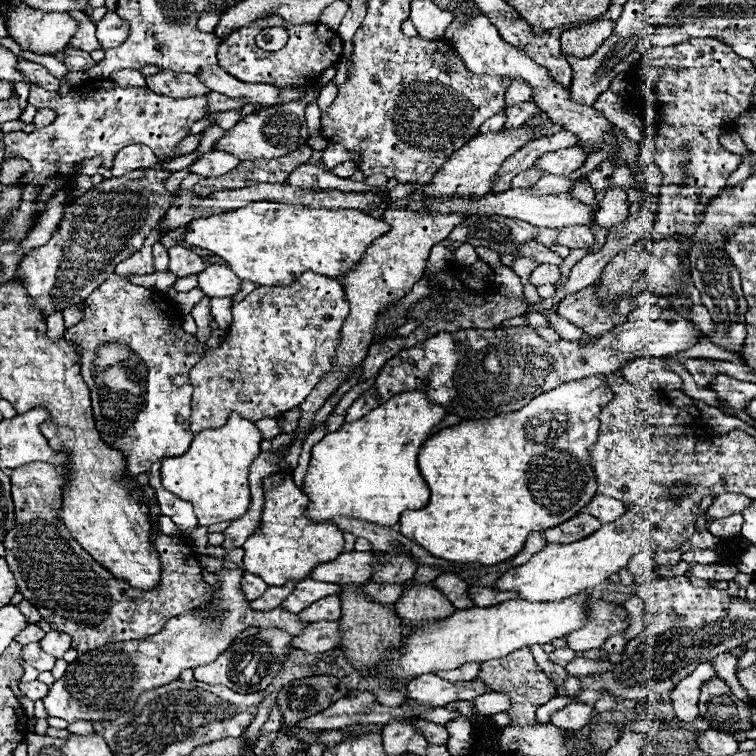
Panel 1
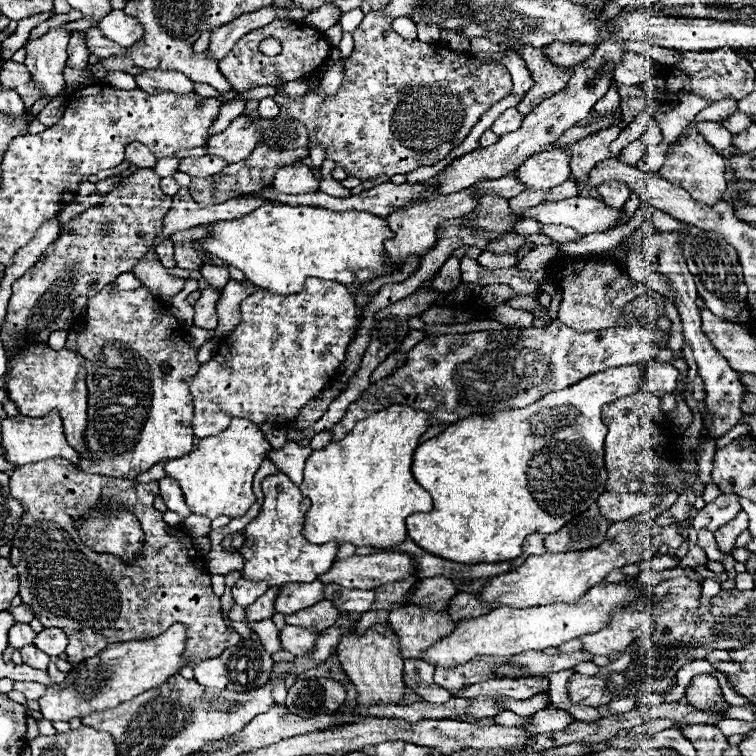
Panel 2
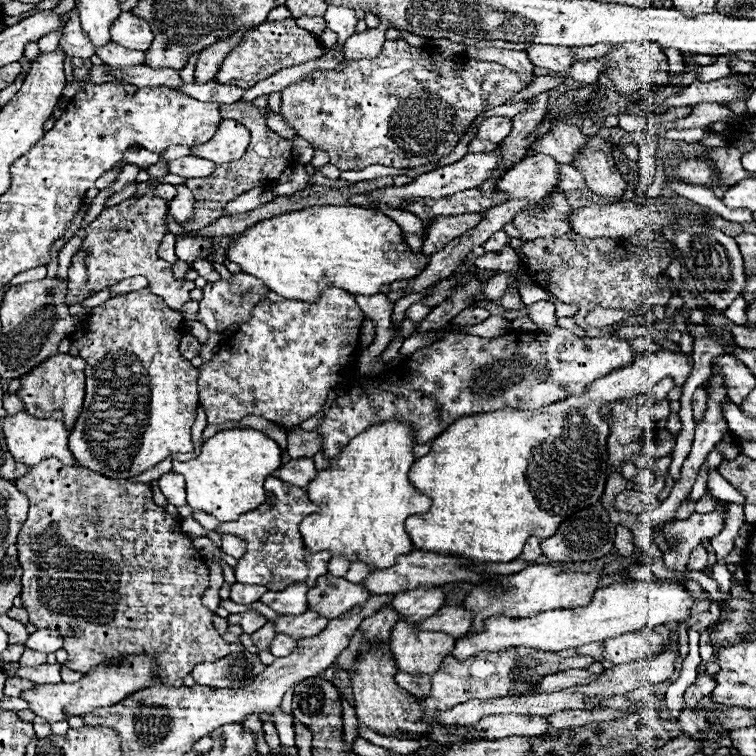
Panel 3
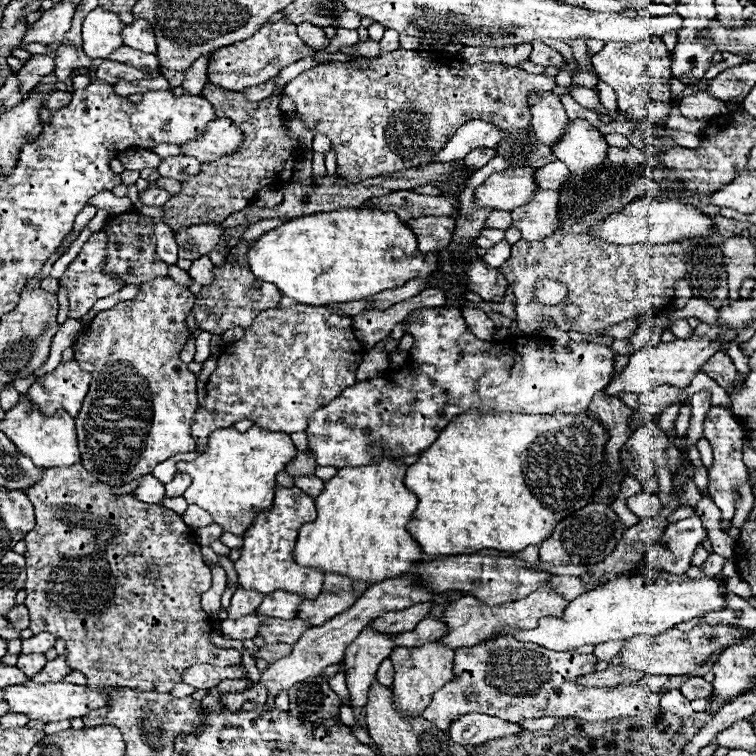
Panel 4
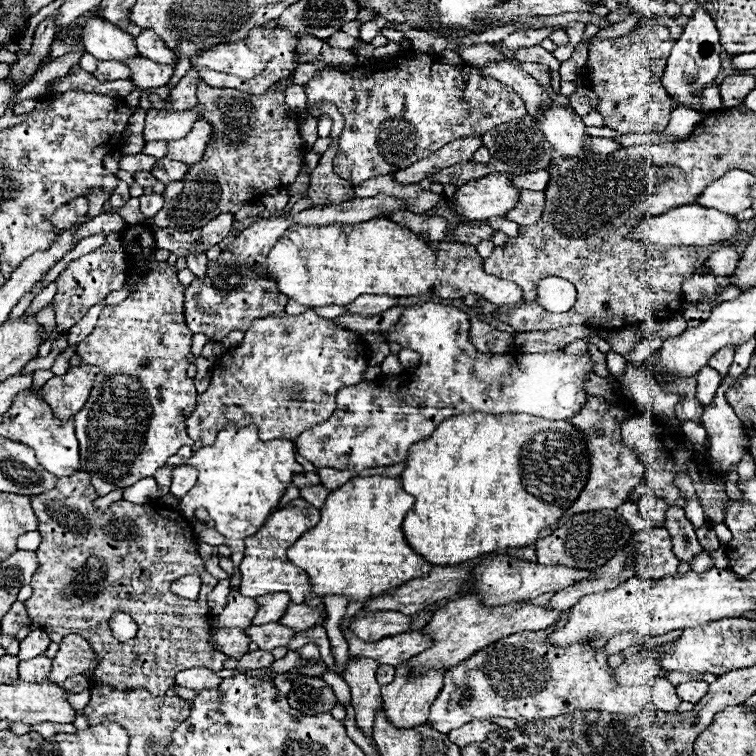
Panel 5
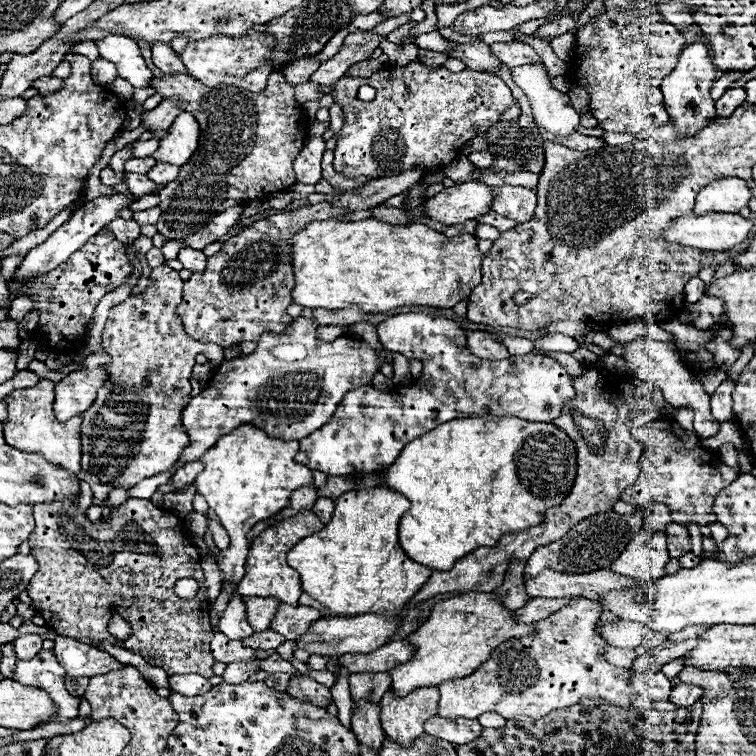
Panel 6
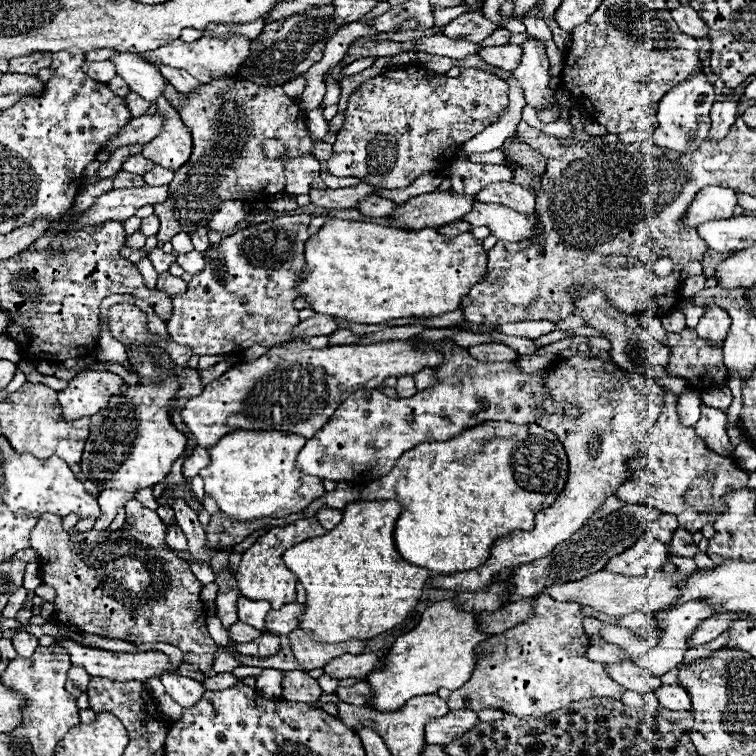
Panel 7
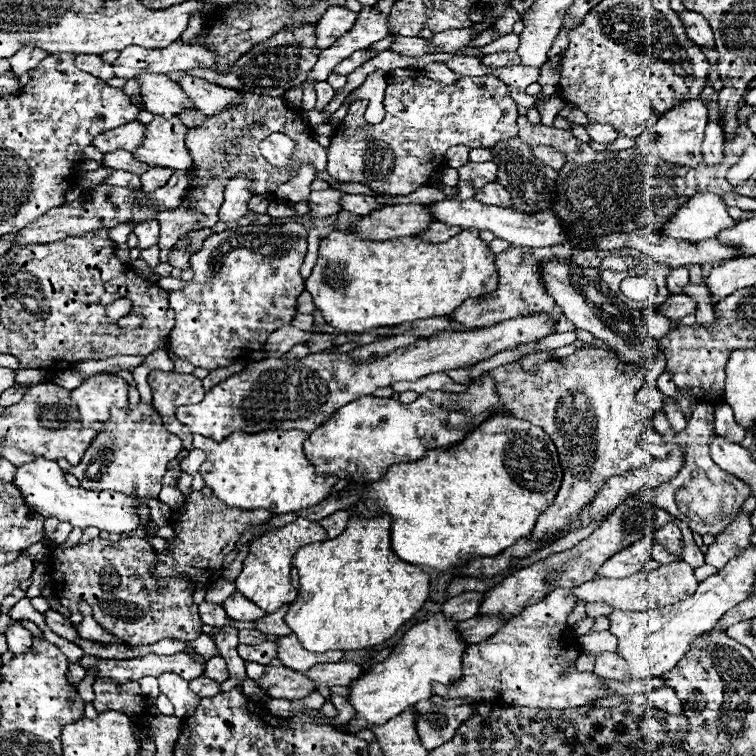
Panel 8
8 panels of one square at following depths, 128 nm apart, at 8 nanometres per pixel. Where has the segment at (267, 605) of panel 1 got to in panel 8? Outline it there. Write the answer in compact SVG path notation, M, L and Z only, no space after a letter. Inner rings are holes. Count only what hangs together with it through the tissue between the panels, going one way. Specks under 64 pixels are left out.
M214 656L206 662L206 670L204 670L204 676L212 678L212 680L218 680L218 682L224 682L228 680L228 666L224 662L224 658L220 656Z

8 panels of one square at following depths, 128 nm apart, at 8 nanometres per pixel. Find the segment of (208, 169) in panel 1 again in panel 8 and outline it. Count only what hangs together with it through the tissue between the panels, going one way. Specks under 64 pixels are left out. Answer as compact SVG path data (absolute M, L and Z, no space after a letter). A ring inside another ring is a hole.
M150 168L148 172L144 172L140 176L142 178L142 190L144 192L154 192L162 184L166 184L170 180L170 176L172 176L170 168Z

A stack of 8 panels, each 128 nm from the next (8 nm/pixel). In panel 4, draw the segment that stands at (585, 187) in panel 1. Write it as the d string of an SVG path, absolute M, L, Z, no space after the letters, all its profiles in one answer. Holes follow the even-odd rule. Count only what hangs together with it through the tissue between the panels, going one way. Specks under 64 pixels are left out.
M552 92L530 94L528 102L532 104L532 130L540 144L552 148L566 132L568 116L562 108L560 96Z

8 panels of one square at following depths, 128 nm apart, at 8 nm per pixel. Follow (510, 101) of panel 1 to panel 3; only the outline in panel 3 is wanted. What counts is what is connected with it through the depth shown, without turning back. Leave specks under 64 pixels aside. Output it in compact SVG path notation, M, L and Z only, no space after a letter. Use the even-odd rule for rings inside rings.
M468 46L466 56L474 58L474 60L482 60L482 62L498 62L498 64L510 68L512 72L516 72L518 76L522 76L528 84L532 84L536 78L534 64L530 64L528 52L524 52L524 50L504 50L504 48L494 48L494 46L486 46L486 48Z

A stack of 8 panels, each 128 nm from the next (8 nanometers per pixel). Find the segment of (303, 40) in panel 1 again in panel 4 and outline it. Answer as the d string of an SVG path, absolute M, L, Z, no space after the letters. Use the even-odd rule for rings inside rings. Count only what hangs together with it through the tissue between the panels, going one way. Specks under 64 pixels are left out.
M278 20L278 22L266 22L252 38L224 46L216 52L212 52L212 60L208 66L208 80L210 84L226 90L244 90L250 86L260 86L274 76L280 74L282 68L312 56L316 50L306 46L298 34L296 34L296 24L290 24L288 20Z

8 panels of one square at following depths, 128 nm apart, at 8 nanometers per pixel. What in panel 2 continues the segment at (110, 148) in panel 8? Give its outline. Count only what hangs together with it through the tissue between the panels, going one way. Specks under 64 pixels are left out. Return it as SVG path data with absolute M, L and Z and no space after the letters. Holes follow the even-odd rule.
M264 6L256 12L248 12L242 14L238 18L234 18L232 22L218 26L212 30L210 36L210 46L208 52L220 60L222 56L226 56L226 52L230 52L230 48L234 48L236 40L242 38L246 32L252 32L254 28L262 28L266 24L270 24L272 20L294 20L294 22L304 22L304 18L310 14L310 10L300 8L300 6L290 6L290 8L276 8L276 6Z

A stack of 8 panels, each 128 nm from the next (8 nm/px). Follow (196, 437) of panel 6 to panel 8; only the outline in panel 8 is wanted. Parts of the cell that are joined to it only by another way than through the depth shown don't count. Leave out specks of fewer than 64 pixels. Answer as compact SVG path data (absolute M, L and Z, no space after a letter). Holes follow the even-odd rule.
M538 314L518 316L474 332L438 332L430 338L418 340L416 344L396 348L384 358L372 358L370 362L354 362L348 354L340 354L336 350L308 354L304 358L264 358L250 362L242 372L222 380L218 386L206 392L202 402L178 408L176 418L190 426L194 434L212 438L216 442L238 430L256 434L260 430L296 428L310 434L314 428L324 424L330 414L344 404L358 400L358 396L368 396L374 390L394 382L416 382L432 372L446 372L488 360L502 350L554 334L554 324L554 320Z

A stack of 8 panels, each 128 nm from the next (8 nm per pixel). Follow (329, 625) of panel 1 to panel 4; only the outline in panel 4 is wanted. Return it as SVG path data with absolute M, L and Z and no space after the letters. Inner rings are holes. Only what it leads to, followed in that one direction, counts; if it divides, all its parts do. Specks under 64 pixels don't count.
M266 644L266 646L258 648L254 656L262 658L266 662L274 662L274 660L284 658L286 654L290 654L290 646L288 644Z

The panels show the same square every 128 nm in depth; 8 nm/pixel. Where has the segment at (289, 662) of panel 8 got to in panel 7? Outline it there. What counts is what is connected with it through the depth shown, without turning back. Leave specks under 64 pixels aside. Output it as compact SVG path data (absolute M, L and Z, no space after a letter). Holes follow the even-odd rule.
M296 628L290 632L290 646L294 652L294 658L304 666L304 670L314 670L326 666L332 658L338 658L342 654L362 654L366 640L346 640L338 644L320 644L312 640L310 634L306 634L302 628Z

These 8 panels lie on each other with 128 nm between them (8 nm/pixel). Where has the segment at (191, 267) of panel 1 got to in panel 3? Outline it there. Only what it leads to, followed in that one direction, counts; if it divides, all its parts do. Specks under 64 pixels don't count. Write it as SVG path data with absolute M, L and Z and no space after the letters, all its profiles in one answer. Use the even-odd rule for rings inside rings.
M198 236L176 238L176 256L186 264L192 264L196 258L206 258L208 250L210 250L210 238L198 238Z

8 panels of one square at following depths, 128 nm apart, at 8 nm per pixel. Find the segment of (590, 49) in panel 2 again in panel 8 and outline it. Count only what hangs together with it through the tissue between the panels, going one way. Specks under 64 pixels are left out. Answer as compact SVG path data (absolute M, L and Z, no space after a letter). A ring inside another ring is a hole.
M494 52L482 56L482 64L490 68L502 68L502 66L516 66L520 64L520 56L516 52Z

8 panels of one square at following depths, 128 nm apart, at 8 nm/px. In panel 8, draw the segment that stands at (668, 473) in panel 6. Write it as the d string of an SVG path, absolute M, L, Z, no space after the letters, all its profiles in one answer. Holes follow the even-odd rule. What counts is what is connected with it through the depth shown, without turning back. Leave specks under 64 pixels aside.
M646 376L646 384L642 386L642 390L636 396L640 402L644 402L648 408L652 410L664 410L664 400L668 398L666 394L662 394L656 388L656 376ZM698 404L692 418L688 420L688 426L682 432L672 436L672 440L666 440L666 442L662 440L658 446L646 448L646 452L650 454L646 466L650 464L650 460L664 460L664 456L674 452L674 450L682 452L684 464L682 464L680 472L670 482L658 484L656 488L646 486L632 496L632 498L638 498L638 500L646 500L646 502L650 500L654 506L658 506L658 508L666 510L670 516L686 522L692 532L702 534L702 536L704 534L714 534L716 536L718 532L722 532L722 526L730 524L730 520L738 514L738 510L742 508L746 498L752 494L748 484L744 484L736 476L724 472L722 468L718 468L712 462L710 452L708 452L710 436L714 434L712 422L714 422L714 406L712 404Z

